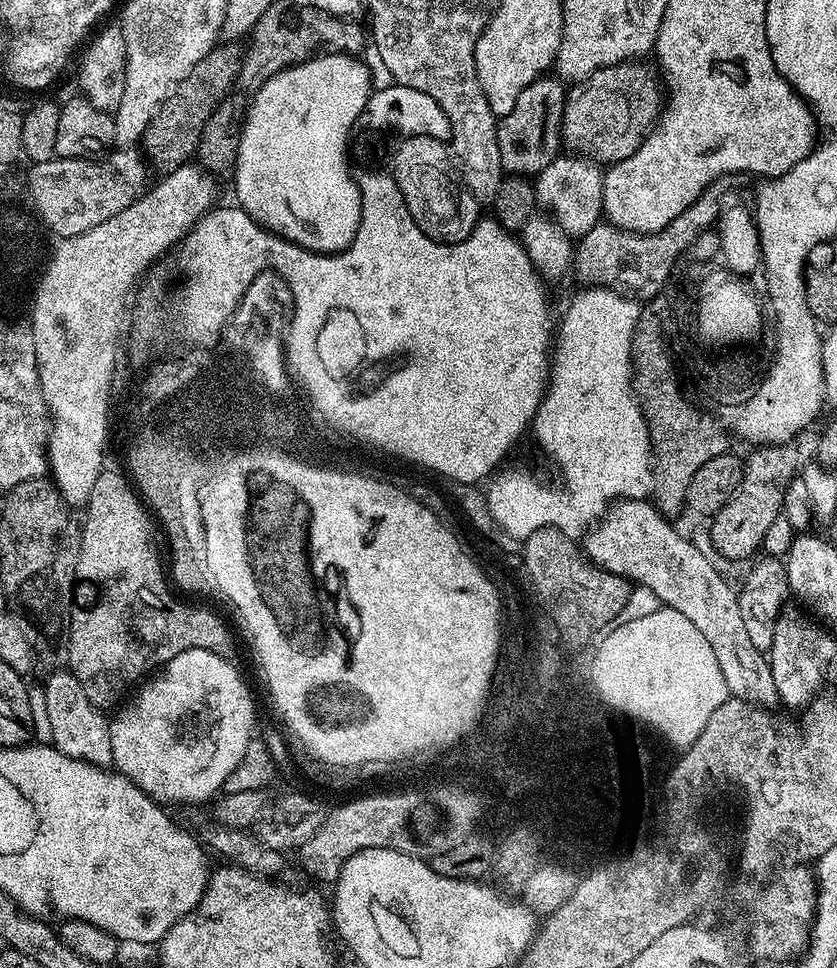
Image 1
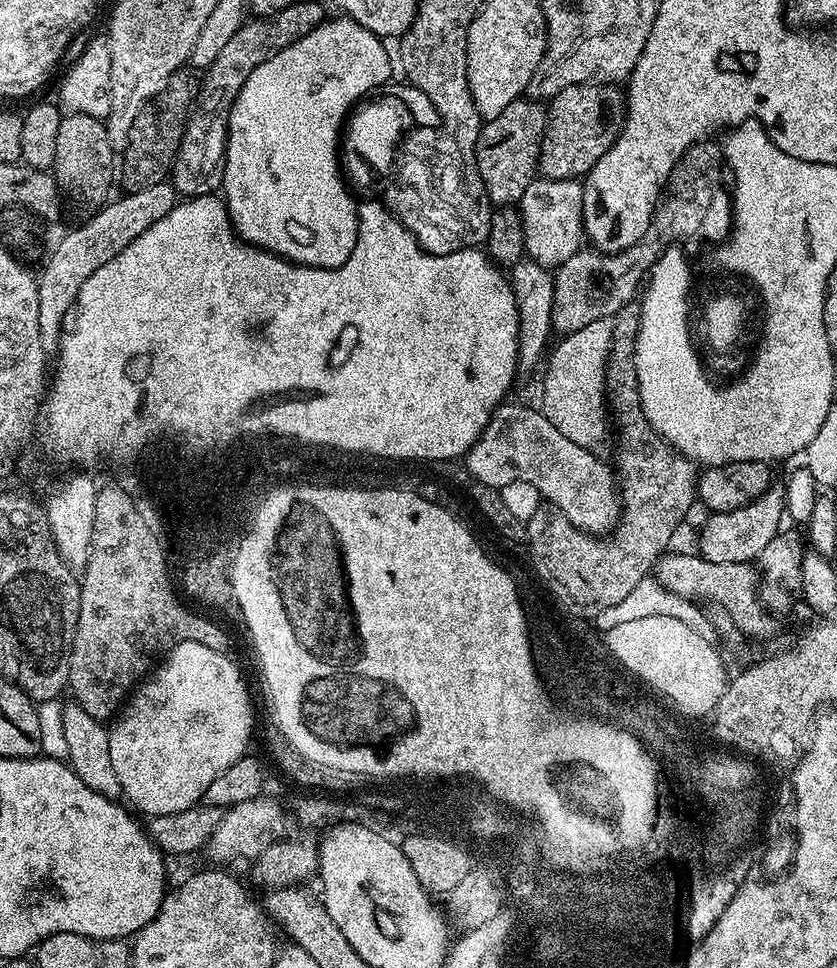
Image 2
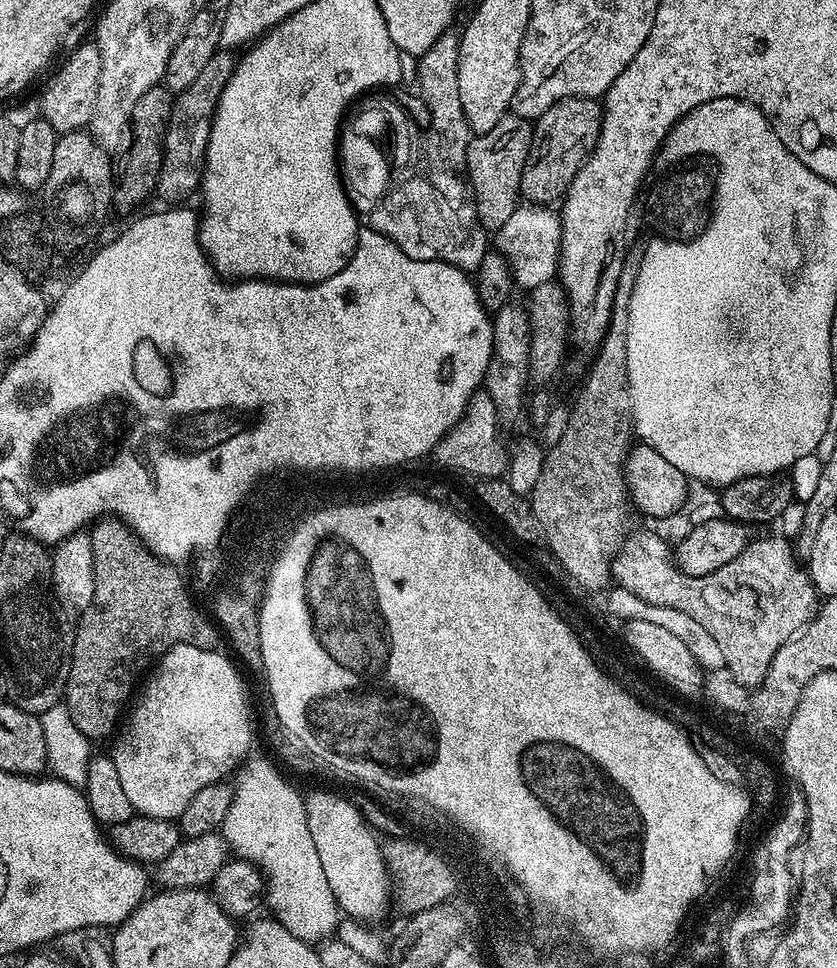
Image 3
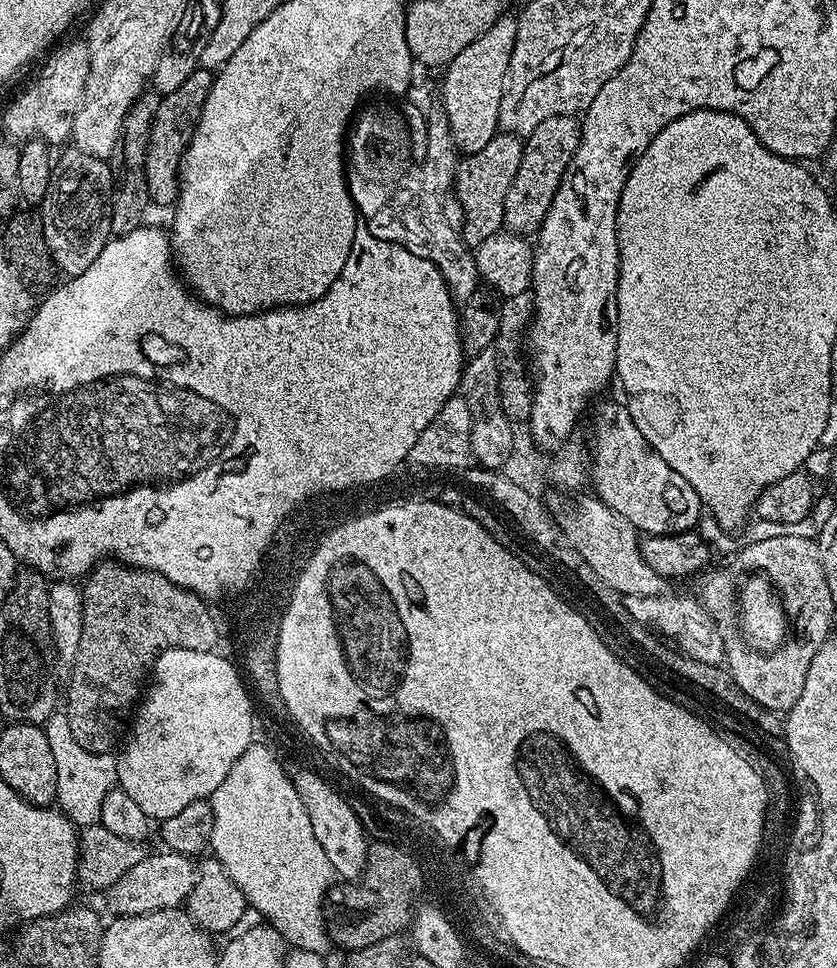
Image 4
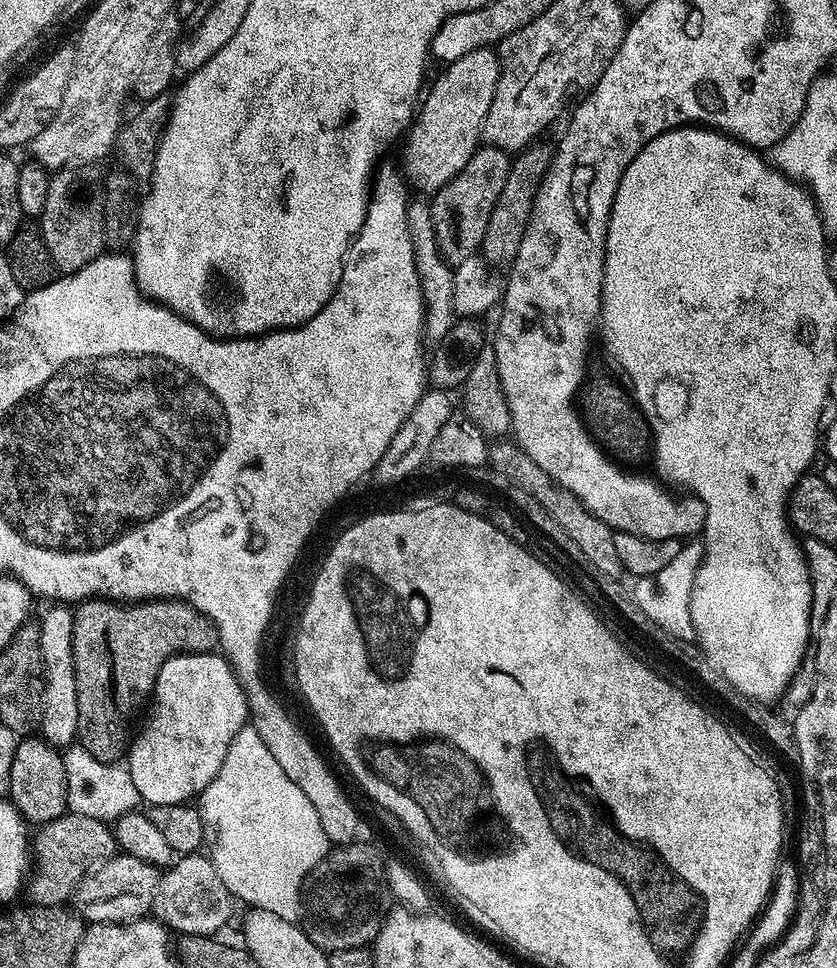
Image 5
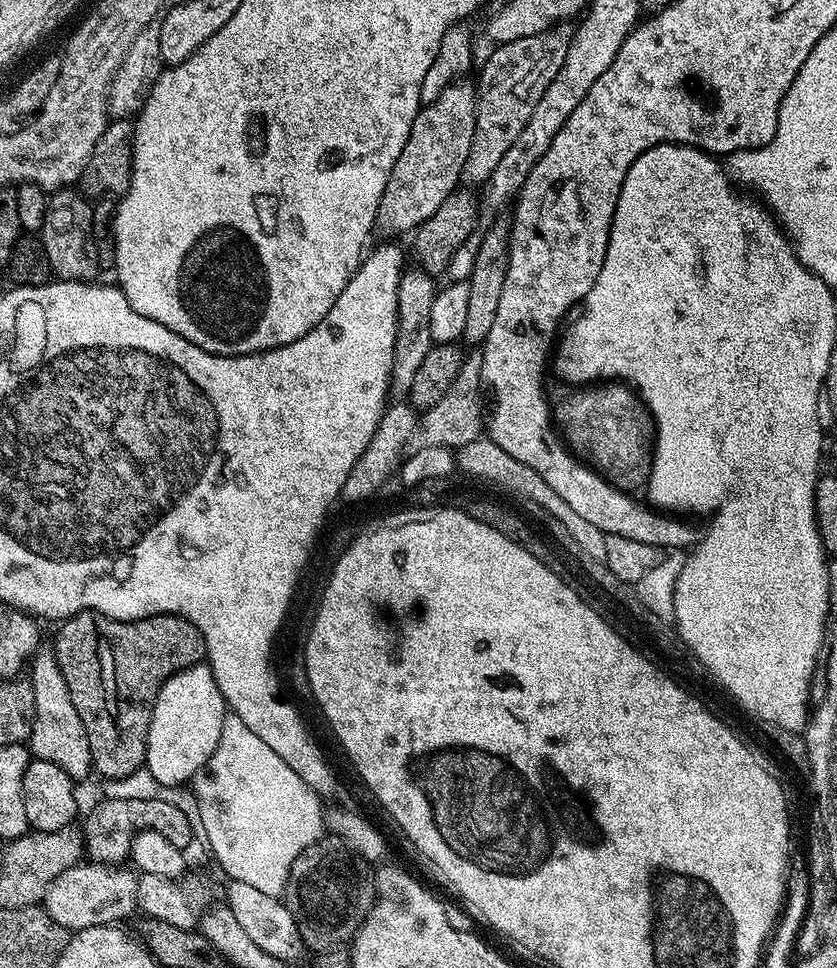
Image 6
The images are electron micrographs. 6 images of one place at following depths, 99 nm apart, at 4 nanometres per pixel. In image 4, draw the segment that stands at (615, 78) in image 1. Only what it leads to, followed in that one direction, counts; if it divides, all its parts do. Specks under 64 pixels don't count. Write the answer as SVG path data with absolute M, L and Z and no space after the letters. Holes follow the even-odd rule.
M551 116L524 140L518 174L514 174L510 190L506 190L504 228L507 231L525 238L539 233L550 210L550 202L554 202L554 194L558 194L562 174L566 174L566 166L570 166L570 158L574 158L574 150L578 150L580 145L580 125L581 121L576 116Z

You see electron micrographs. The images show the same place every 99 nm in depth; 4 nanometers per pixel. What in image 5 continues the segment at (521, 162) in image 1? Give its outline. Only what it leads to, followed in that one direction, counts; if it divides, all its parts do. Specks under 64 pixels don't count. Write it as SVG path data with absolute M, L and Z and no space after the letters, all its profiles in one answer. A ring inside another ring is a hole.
M481 146L476 149L470 162L462 166L460 174L431 197L434 234L440 253L449 264L455 266L466 262L466 258L481 251L486 238L486 222L490 222L490 210L494 210L494 202L498 202L502 186L506 186L509 163L509 153L501 148Z

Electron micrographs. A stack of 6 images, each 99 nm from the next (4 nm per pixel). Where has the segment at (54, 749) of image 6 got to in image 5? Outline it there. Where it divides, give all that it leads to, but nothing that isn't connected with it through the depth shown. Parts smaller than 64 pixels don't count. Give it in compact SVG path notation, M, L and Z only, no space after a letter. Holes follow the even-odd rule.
M56 602L44 612L44 617L38 620L40 625L40 641L42 642L42 666L44 667L44 693L42 694L42 722L38 732L48 743L57 746L68 746L77 739L78 726L78 690L74 678L74 658L72 657L72 643L74 642L73 609L67 603Z

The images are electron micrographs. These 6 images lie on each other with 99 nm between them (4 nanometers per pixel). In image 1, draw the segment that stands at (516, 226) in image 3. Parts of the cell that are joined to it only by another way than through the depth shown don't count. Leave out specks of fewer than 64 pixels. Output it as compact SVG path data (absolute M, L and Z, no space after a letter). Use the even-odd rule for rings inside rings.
M561 154L535 177L534 183L539 203L549 208L547 211L551 219L556 221L556 225L568 237L584 236L586 230L601 223L604 210L604 172L599 163L579 154Z

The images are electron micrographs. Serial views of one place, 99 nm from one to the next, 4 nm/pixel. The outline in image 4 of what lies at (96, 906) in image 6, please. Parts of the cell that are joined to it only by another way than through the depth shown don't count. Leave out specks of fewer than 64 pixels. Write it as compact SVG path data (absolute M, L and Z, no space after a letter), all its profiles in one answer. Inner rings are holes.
M171 850L153 851L138 866L130 866L118 882L114 882L106 890L108 908L113 917L137 916L154 910L181 907L196 885L198 864L193 857L183 856L181 852Z

